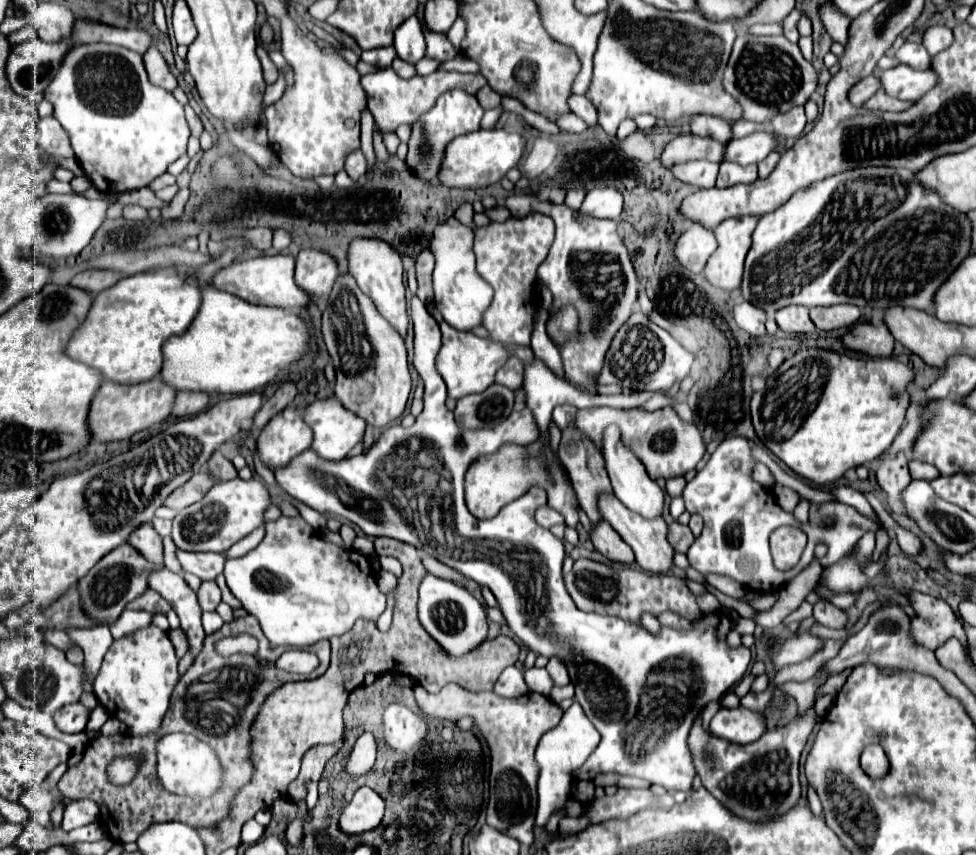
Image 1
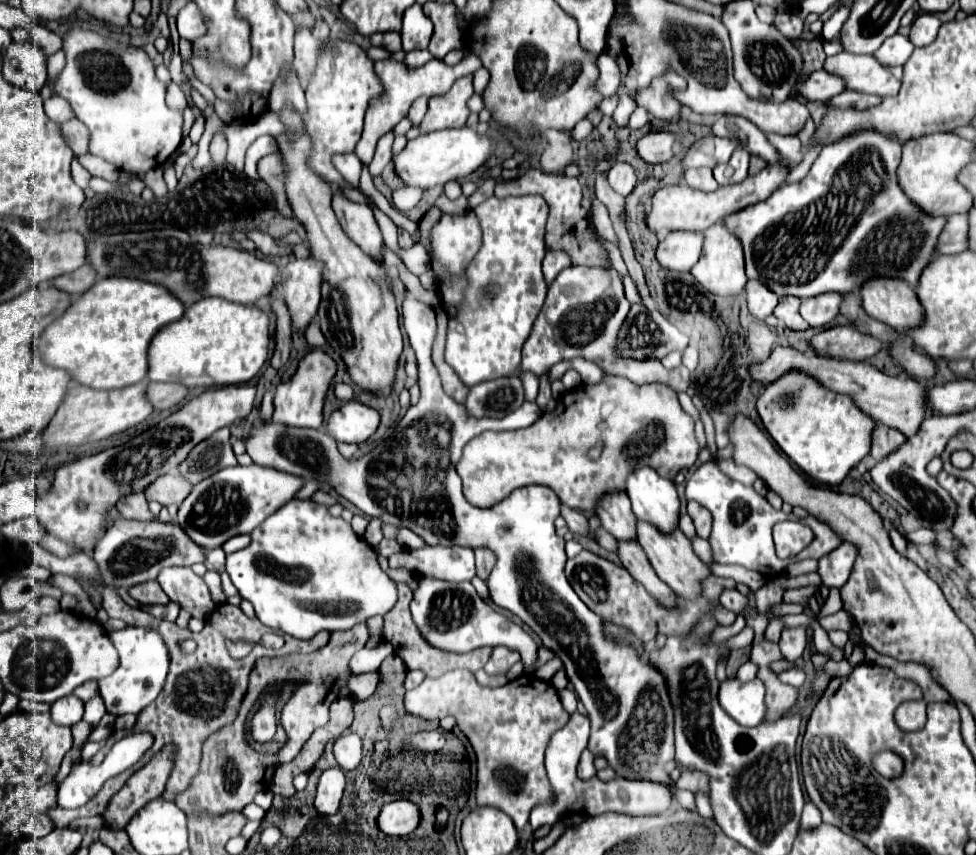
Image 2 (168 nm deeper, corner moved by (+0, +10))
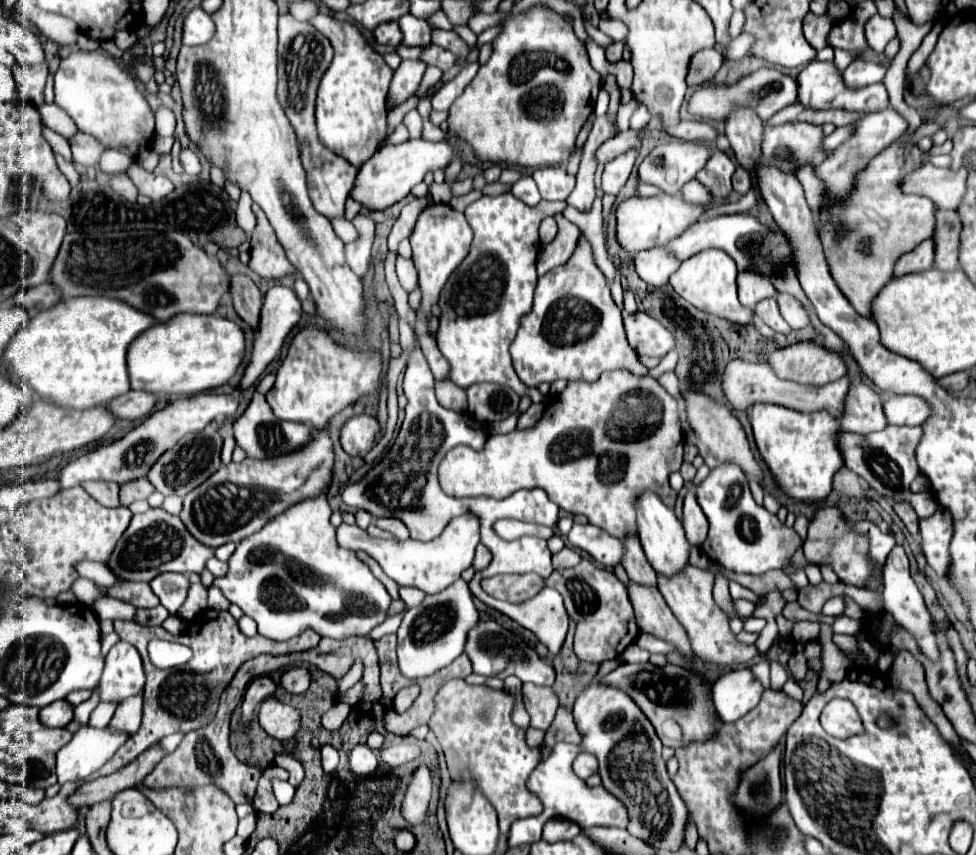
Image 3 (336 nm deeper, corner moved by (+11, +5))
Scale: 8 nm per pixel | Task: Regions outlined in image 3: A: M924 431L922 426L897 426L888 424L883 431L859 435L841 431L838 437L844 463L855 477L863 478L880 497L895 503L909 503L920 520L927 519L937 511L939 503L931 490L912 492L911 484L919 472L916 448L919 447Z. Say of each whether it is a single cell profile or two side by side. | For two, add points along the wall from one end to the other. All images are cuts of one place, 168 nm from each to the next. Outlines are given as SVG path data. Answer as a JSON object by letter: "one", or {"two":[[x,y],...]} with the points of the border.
{"A":"one"}

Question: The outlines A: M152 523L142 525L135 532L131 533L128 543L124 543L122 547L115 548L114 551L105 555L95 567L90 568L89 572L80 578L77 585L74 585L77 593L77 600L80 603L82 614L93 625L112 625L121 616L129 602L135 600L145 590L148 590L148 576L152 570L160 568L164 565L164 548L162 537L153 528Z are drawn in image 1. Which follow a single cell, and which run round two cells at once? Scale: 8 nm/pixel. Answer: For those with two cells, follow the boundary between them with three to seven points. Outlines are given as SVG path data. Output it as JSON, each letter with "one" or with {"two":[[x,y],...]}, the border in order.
{"A":{"two":[[128,542],[148,562],[153,563],[157,567]]}}

